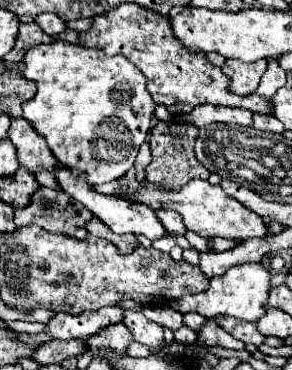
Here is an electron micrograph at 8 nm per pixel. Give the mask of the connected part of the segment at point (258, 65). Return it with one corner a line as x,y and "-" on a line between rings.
226,59
222,65
222,71
232,79
230,91
238,95
248,95
258,89
260,77
266,71
266,61
260,59
260,61
244,63
238,59

